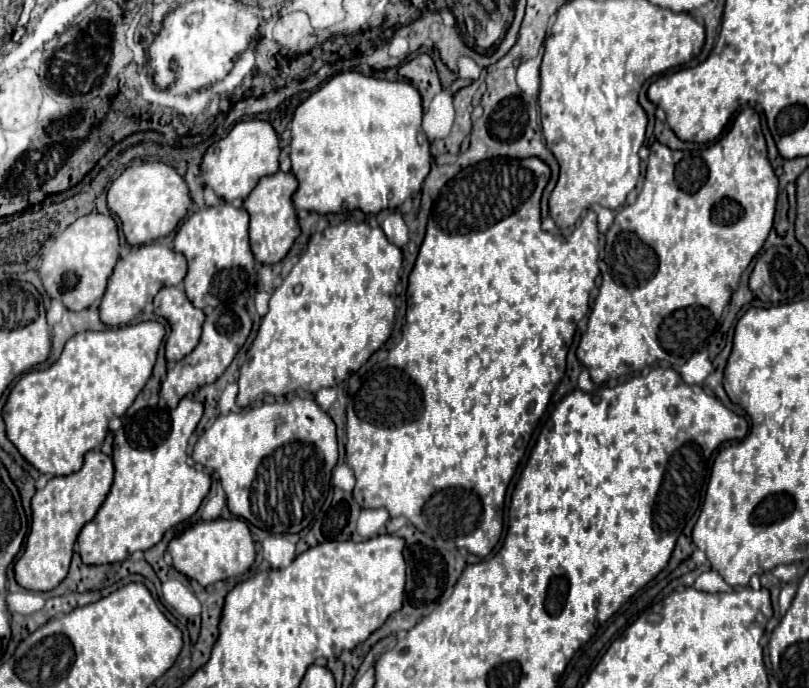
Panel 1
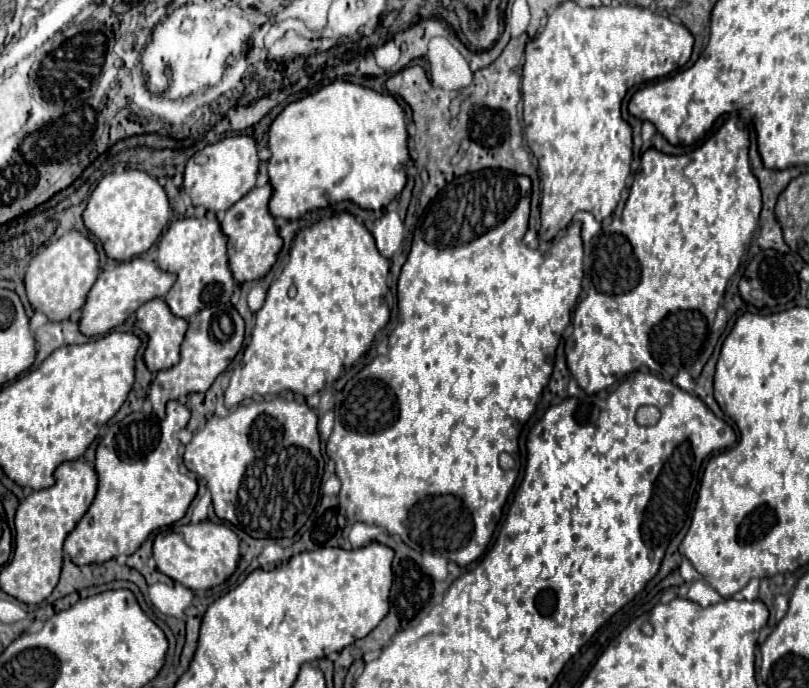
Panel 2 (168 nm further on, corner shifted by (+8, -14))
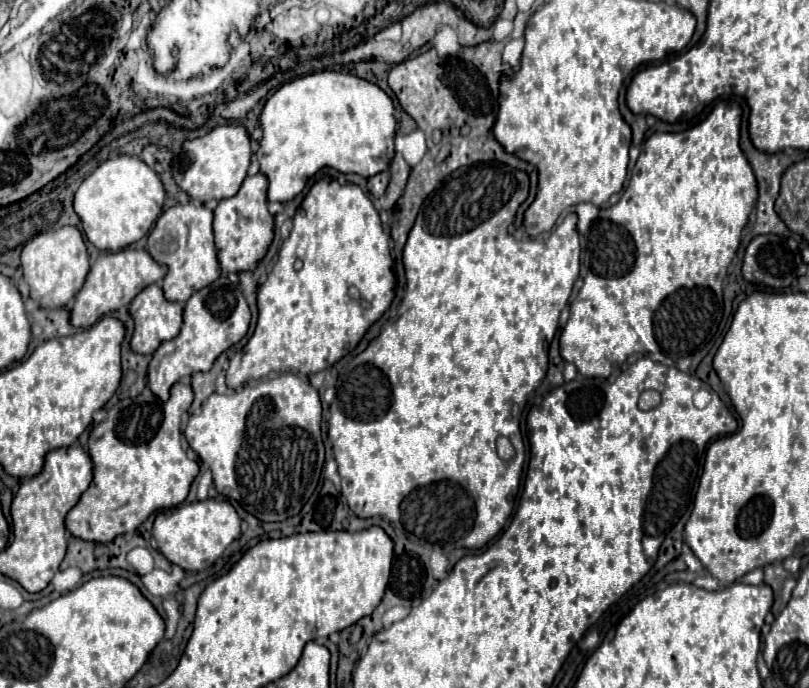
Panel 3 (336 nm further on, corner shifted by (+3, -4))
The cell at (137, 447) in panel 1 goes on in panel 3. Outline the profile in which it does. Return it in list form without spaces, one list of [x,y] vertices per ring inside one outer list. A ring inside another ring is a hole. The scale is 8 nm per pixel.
[[[181,382],[171,388],[171,398],[167,402],[161,402],[157,396],[153,396],[149,388],[145,388],[145,392],[135,398],[119,400],[107,412],[107,420],[95,424],[89,434],[89,454],[95,464],[95,476],[89,490],[81,496],[77,506],[65,518],[65,526],[75,538],[99,544],[111,542],[117,536],[135,532],[155,510],[159,512],[175,508],[187,498],[191,482],[199,474],[197,462],[189,460],[185,450],[181,448],[181,418],[189,410],[191,402],[193,390],[191,386],[185,386]]]

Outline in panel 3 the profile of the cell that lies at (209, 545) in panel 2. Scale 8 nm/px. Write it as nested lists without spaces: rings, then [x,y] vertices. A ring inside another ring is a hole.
[[[213,498],[193,504],[181,504],[177,508],[157,514],[153,524],[153,536],[159,552],[173,564],[187,572],[201,572],[209,568],[227,546],[241,534],[241,520],[229,502],[217,502]]]

